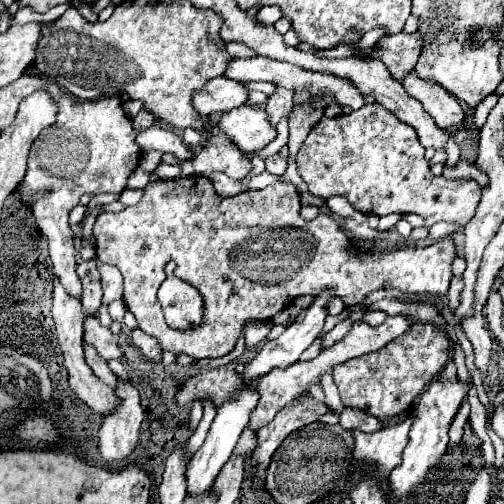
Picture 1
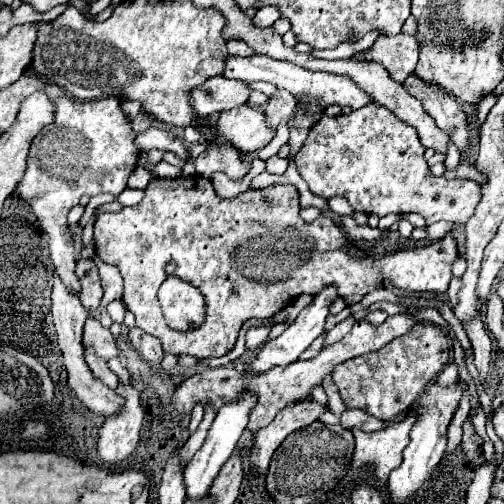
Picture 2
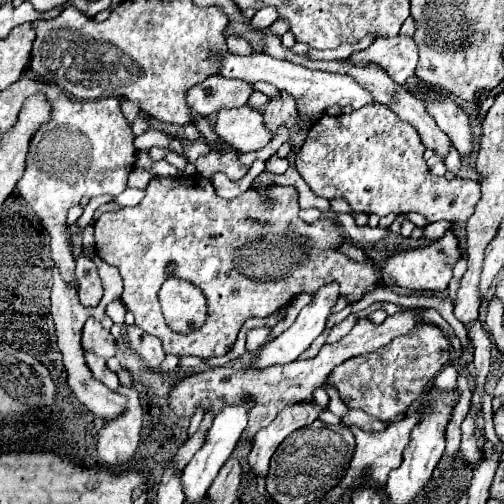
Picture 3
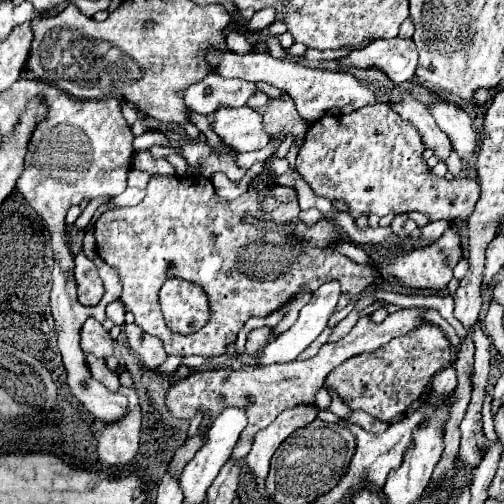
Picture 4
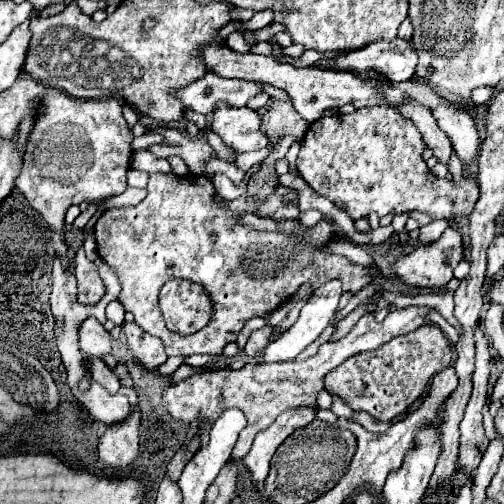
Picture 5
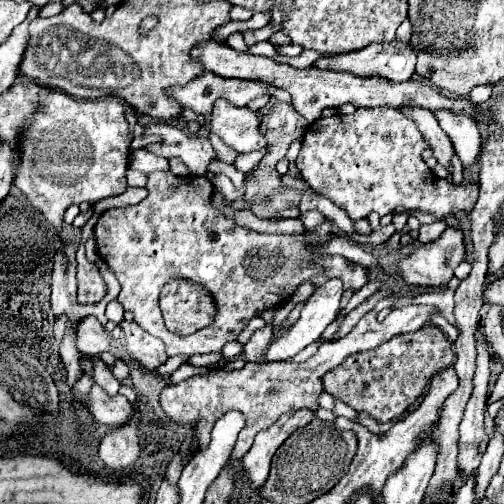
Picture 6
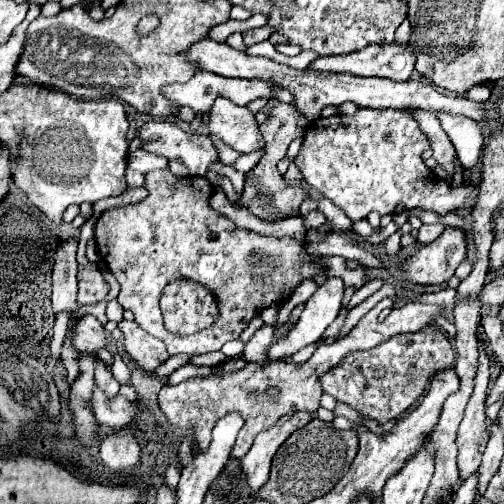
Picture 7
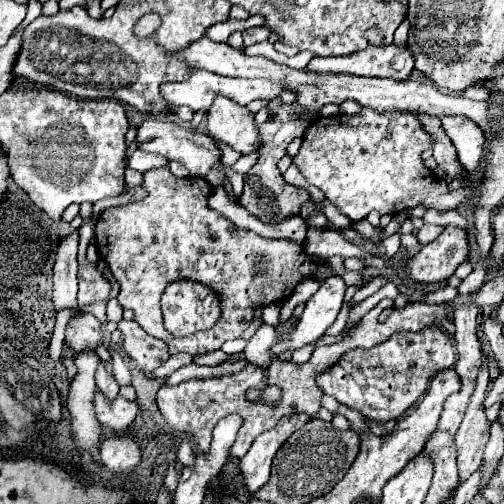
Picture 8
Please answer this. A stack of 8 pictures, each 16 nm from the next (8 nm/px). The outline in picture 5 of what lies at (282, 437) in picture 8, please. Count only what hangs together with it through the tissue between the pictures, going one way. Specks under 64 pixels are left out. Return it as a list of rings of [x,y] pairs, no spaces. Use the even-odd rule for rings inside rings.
[[[298,408],[298,410],[288,410],[284,414],[280,414],[276,418],[276,422],[258,432],[256,440],[250,448],[250,452],[244,456],[244,466],[250,472],[252,484],[258,486],[268,478],[268,468],[270,468],[270,460],[274,456],[274,452],[278,450],[278,446],[298,428],[304,428],[306,424],[310,424],[314,420],[314,410],[312,408]]]

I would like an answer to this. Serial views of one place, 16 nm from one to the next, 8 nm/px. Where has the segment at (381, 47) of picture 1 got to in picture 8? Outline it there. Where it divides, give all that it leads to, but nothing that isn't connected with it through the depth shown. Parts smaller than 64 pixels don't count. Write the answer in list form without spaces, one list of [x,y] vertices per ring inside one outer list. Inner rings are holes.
[[[368,48],[366,52],[354,52],[352,56],[336,58],[312,58],[304,72],[314,74],[356,74],[356,76],[376,76],[376,78],[394,78],[406,80],[414,68],[410,50],[396,48]]]

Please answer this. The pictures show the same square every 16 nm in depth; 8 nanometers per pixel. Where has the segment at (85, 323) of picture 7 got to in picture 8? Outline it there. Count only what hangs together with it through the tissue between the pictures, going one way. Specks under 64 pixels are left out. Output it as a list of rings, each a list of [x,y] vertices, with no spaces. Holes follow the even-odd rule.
[[[88,312],[74,314],[66,324],[66,342],[76,350],[84,348],[96,348],[104,338],[102,324],[98,318],[94,318]]]

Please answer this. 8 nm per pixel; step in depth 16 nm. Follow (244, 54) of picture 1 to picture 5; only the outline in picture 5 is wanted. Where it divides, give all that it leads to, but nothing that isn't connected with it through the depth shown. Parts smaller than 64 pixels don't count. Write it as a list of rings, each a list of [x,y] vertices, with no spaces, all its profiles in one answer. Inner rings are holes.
[[[233,32],[226,39],[226,45],[237,52],[248,53],[250,50],[250,45],[248,45],[244,39],[241,32]]]

